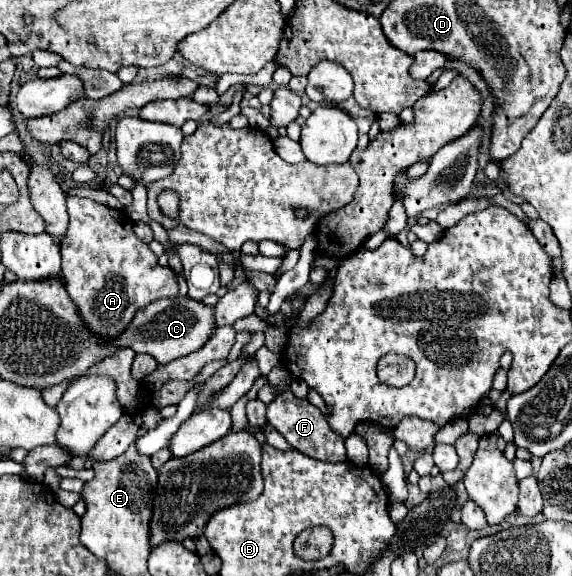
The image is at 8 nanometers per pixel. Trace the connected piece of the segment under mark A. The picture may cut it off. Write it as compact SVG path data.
M67 196L67 212L69 212L69 228L65 238L61 240L61 258L63 258L61 274L69 298L77 306L77 314L89 332L93 332L101 340L113 340L121 336L125 328L133 322L137 310L149 306L159 298L169 298L179 294L173 270L159 266L157 256L149 250L145 242L141 242L135 236L133 220L125 212L77 196Z

